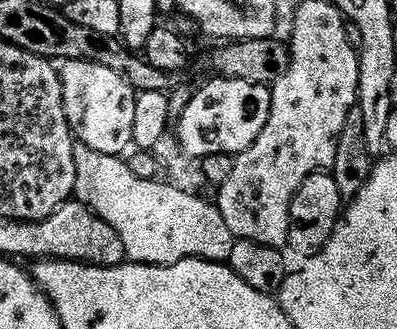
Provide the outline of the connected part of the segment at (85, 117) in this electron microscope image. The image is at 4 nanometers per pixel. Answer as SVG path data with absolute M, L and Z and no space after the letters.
M67 61L59 68L64 94L64 108L68 124L72 127L73 136L83 146L94 149L103 155L123 156L127 147L133 146L134 137L134 105L137 91L128 84L118 73L106 69L97 63L83 63L82 61Z

